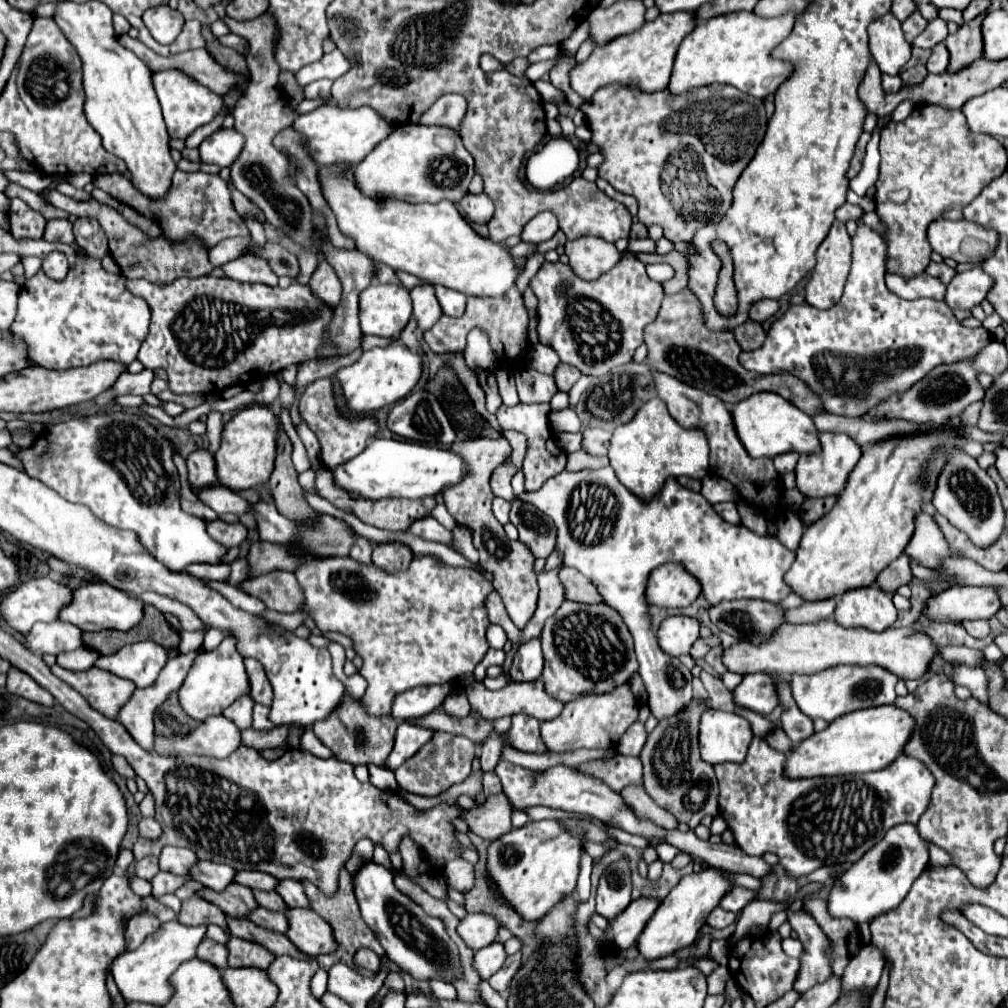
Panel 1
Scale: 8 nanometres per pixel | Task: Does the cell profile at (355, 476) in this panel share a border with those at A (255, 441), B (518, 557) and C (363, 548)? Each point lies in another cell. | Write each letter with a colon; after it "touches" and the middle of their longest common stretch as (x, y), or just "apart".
A: apart
B: touches (465, 463)
C: apart

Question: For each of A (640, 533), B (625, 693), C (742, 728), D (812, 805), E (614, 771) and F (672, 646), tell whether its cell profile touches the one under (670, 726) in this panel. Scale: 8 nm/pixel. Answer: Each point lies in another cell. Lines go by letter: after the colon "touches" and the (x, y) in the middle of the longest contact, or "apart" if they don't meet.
A: touches (678, 713)
B: apart
C: touches (698, 740)
D: touches (718, 789)
E: touches (642, 769)
F: apart

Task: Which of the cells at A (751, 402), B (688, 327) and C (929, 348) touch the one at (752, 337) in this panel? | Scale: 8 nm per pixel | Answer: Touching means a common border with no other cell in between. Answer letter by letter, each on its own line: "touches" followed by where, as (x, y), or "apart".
A: apart
B: touches (736, 341)
C: touches (759, 346)

